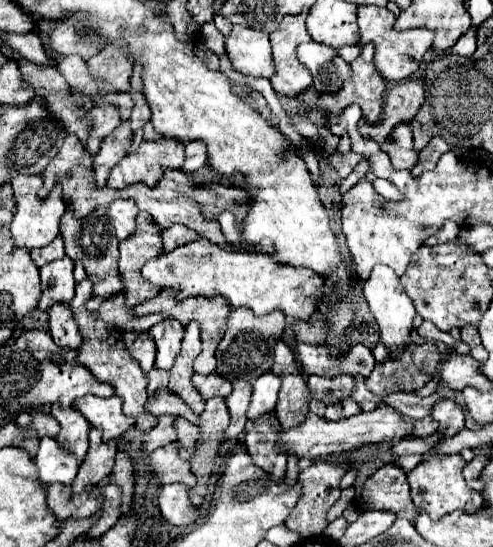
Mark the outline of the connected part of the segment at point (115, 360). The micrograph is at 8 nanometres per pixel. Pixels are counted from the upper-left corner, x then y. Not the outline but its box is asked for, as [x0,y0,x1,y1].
[69,279,157,431]

